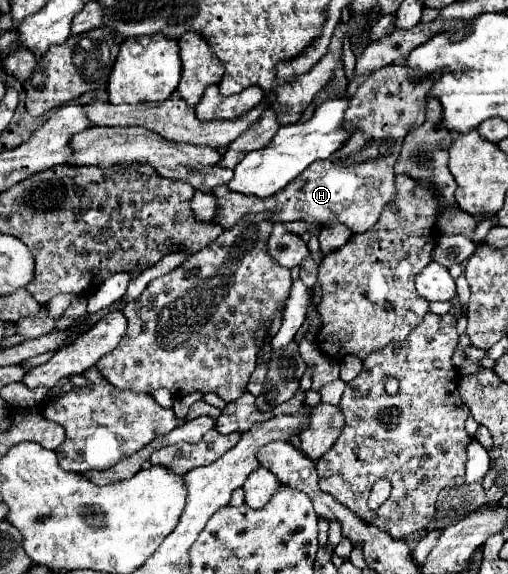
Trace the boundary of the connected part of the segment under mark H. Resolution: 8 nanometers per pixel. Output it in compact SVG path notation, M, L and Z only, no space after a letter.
M384 66L376 72L372 72L356 90L356 94L350 98L350 112L346 112L346 116L350 116L350 120L358 120L358 124L362 124L362 136L352 136L350 144L346 144L346 148L342 148L342 152L336 152L334 156L330 156L330 160L320 160L318 164L310 164L310 168L306 168L306 172L302 172L302 176L298 176L298 180L294 180L294 184L290 184L290 188L286 188L286 192L278 192L278 196L272 196L270 200L250 200L250 196L238 196L238 192L232 192L228 188L228 184L222 184L218 188L212 190L212 194L216 196L216 214L214 220L224 228L230 230L240 218L244 218L244 214L260 214L260 212L270 212L268 220L270 222L294 222L294 220L304 220L316 226L322 226L326 222L344 222L352 232L366 232L370 230L382 210L394 200L396 196L396 188L394 188L394 162L400 154L400 144L404 140L404 136L412 130L418 128L424 122L424 112L426 112L426 104L422 104L422 96L426 94L426 88L430 88L430 80L418 80L418 84L414 84L414 80L410 80L410 72L406 72L406 68L402 66Z

